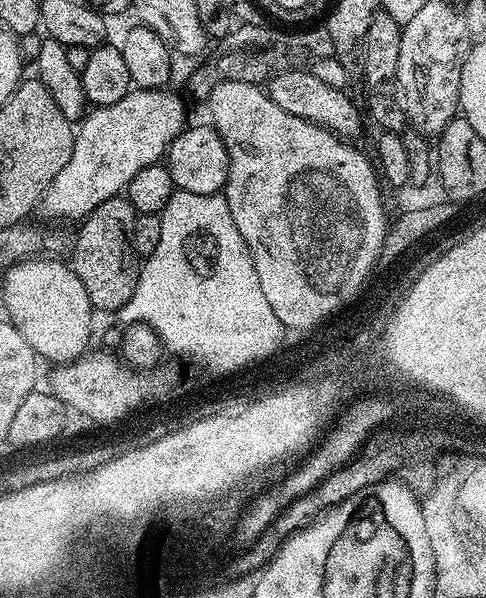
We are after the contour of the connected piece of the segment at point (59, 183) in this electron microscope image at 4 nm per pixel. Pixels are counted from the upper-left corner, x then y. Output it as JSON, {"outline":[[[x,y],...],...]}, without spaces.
{"outline":[[[139,88],[111,106],[94,107],[76,129],[67,166],[55,174],[41,195],[39,212],[53,220],[80,222],[107,198],[122,195],[139,170],[158,163],[166,155],[167,145],[187,127],[185,104],[169,91]]]}

